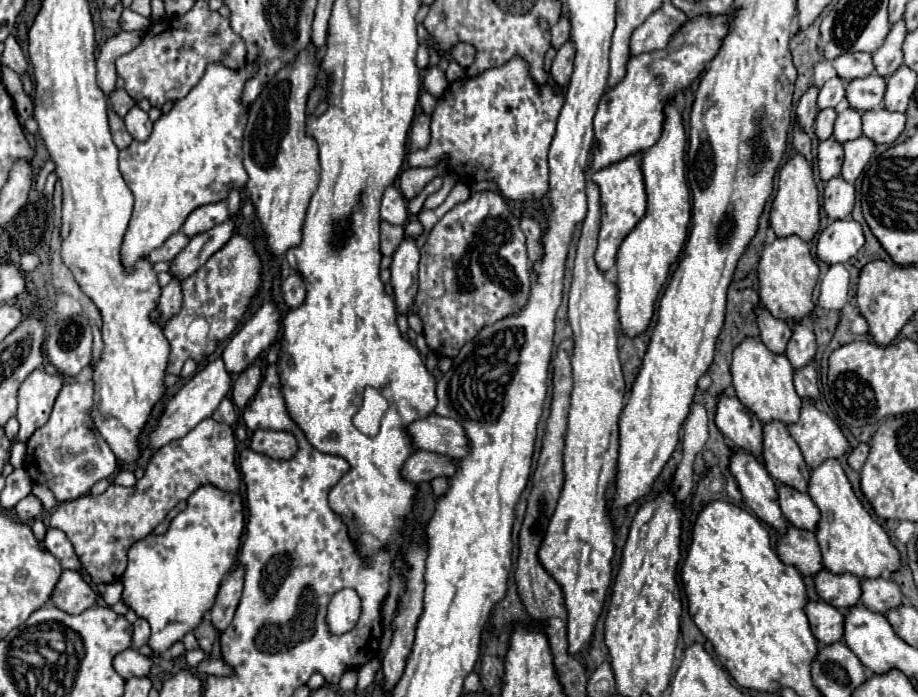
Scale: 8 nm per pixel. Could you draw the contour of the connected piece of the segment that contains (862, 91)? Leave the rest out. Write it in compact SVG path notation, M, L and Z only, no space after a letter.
M871 74L861 80L853 80L847 84L845 98L853 110L867 112L883 108L883 94L885 94L885 78Z

